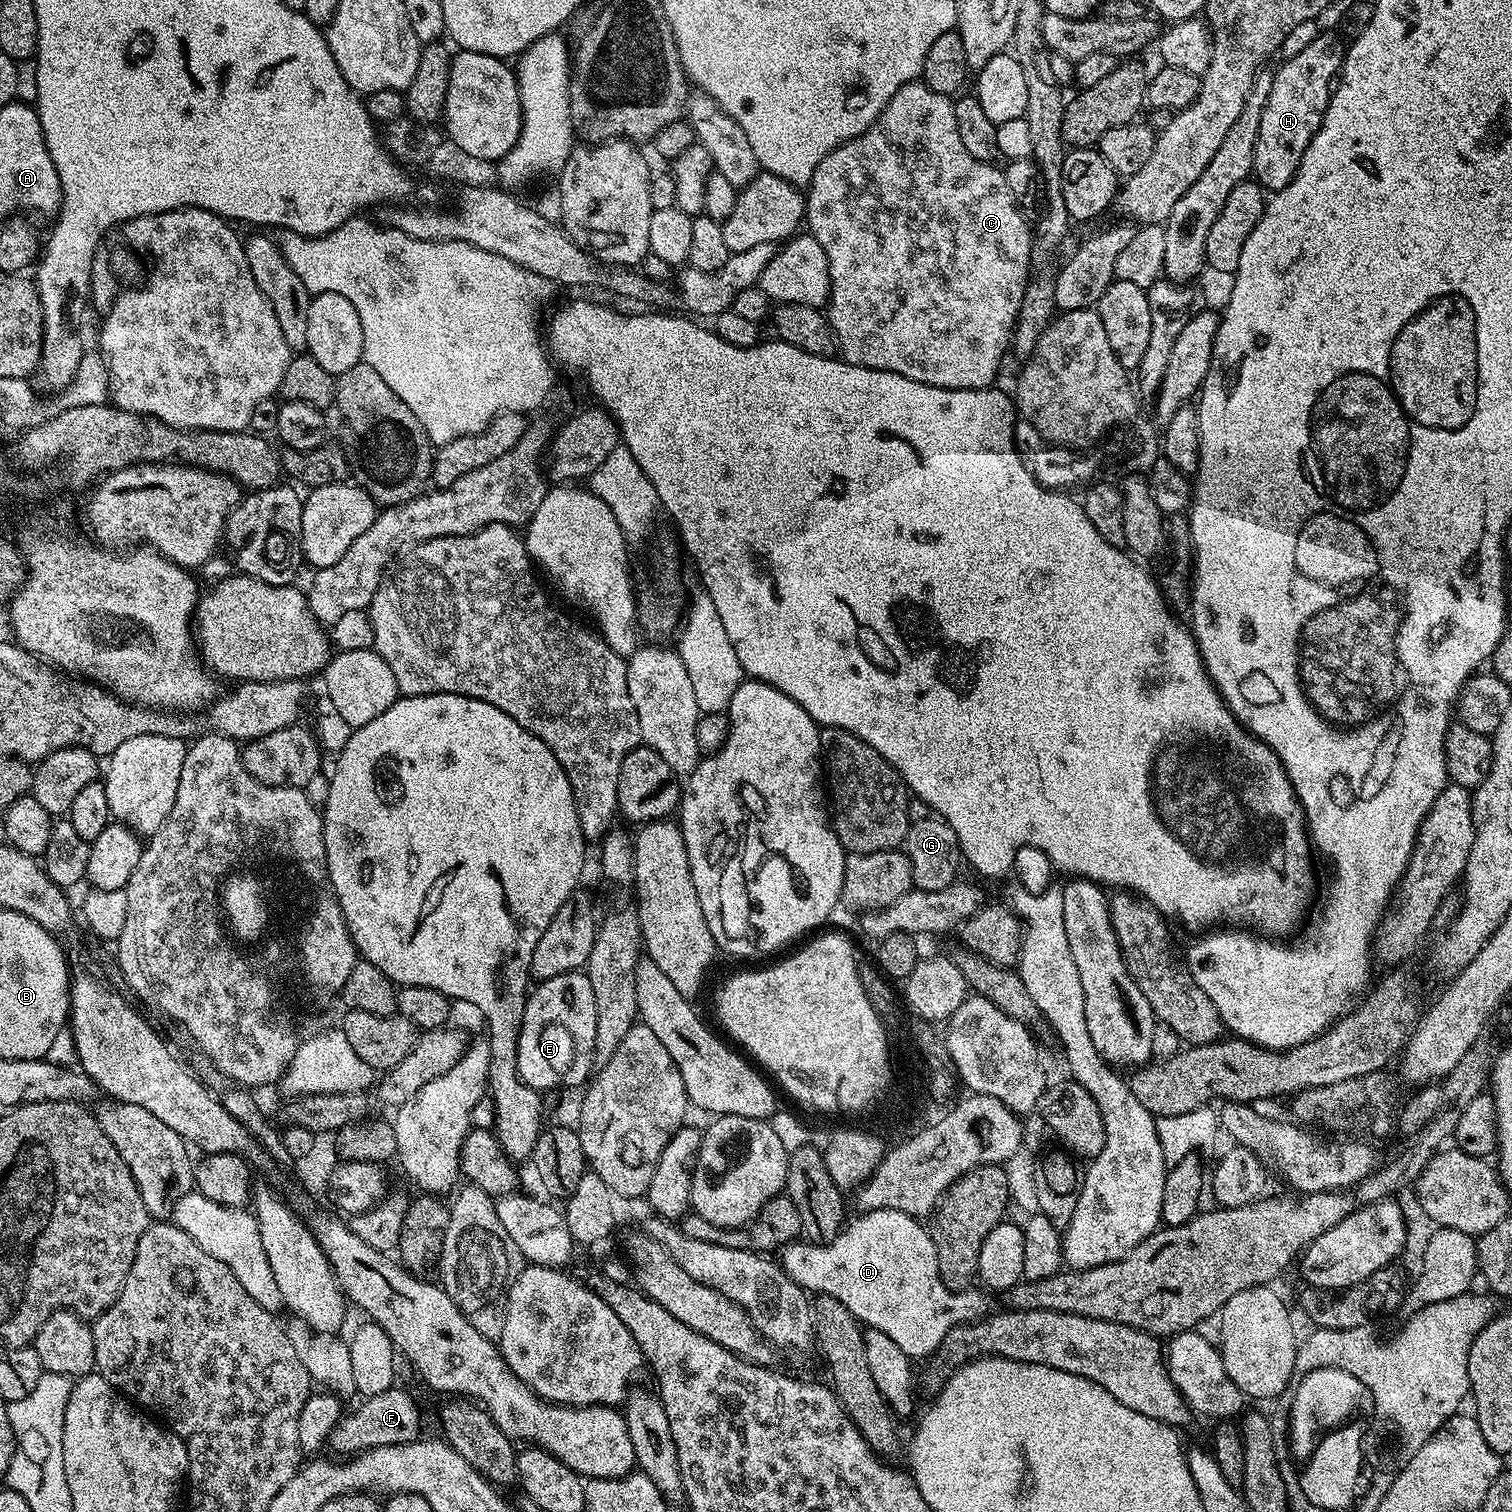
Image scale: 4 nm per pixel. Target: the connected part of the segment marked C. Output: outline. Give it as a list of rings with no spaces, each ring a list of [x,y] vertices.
[[[923,82],[902,86],[890,102],[878,114],[869,128],[845,144],[840,144],[812,172],[812,181],[806,186],[806,228],[826,250],[830,262],[830,298],[826,315],[836,335],[836,347],[846,364],[857,364],[883,372],[902,374],[914,382],[922,382],[939,388],[974,390],[990,388],[997,383],[1000,363],[1010,352],[1012,330],[1016,327],[1016,315],[1022,306],[1028,277],[1033,271],[1034,232],[1030,220],[1023,216],[1021,205],[1016,203],[1010,186],[1006,186],[1003,171],[995,163],[987,164],[970,154],[962,146],[958,135],[958,122],[954,118],[954,103],[949,97],[930,90]]]

